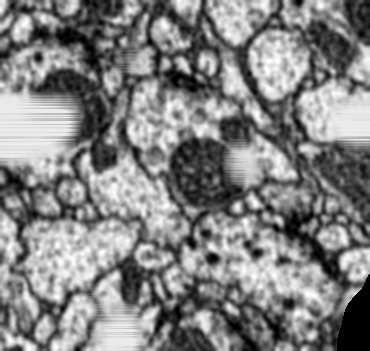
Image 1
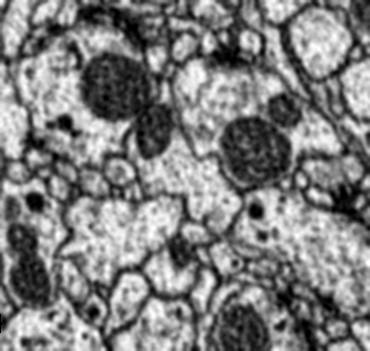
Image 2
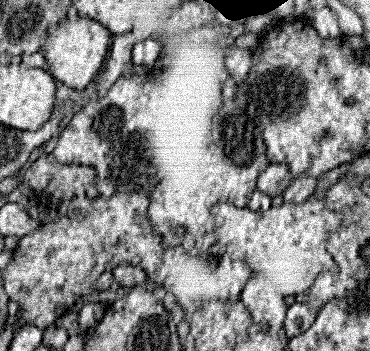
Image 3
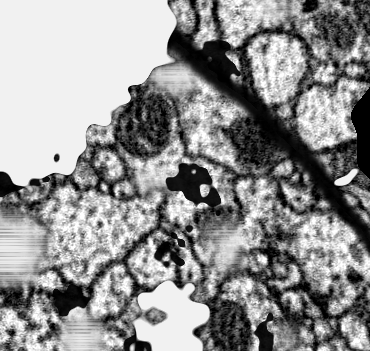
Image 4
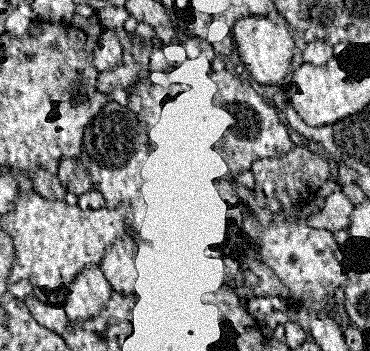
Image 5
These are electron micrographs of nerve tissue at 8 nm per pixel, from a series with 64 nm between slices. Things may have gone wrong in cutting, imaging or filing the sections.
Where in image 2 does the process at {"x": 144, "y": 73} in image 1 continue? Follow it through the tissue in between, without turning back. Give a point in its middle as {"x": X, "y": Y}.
{"x": 185, "y": 45}

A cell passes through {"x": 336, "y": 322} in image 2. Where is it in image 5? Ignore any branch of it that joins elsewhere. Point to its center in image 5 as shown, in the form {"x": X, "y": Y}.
{"x": 295, "y": 336}

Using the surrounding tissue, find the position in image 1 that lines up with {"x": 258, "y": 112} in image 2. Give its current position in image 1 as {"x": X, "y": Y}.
{"x": 211, "y": 135}

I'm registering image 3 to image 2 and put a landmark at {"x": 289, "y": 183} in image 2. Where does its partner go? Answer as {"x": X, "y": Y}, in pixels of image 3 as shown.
{"x": 103, "y": 191}

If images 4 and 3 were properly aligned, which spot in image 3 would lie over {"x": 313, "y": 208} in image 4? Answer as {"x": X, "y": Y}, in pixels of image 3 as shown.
{"x": 71, "y": 222}

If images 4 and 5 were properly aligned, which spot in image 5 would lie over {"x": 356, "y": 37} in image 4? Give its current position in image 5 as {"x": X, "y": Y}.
{"x": 340, "y": 21}

